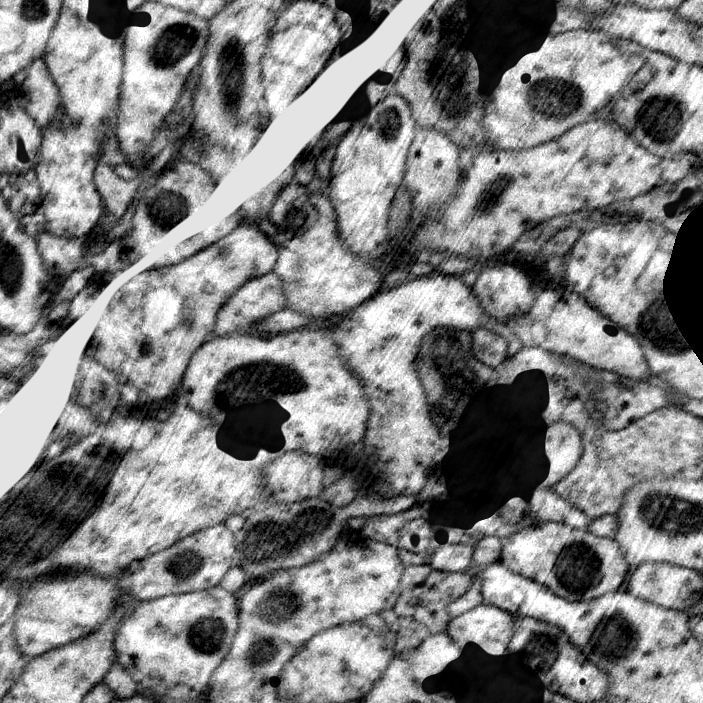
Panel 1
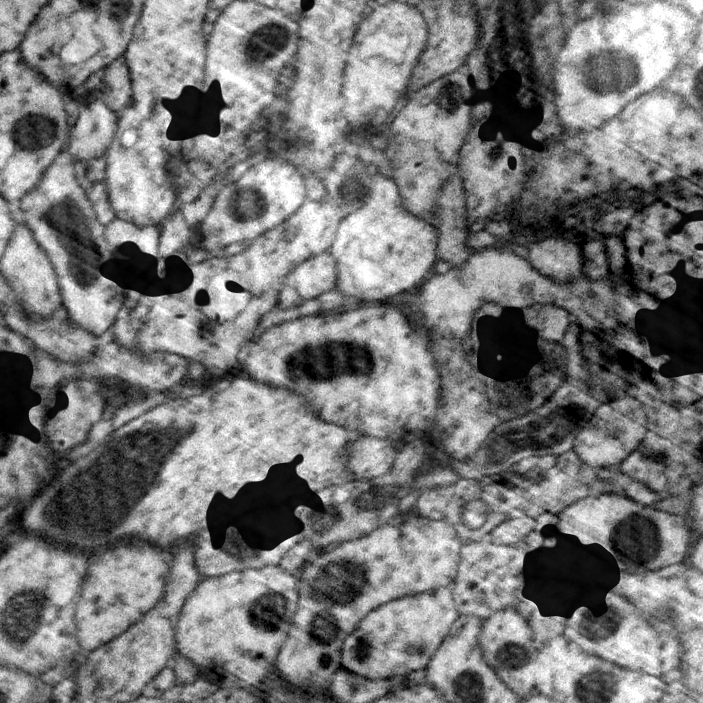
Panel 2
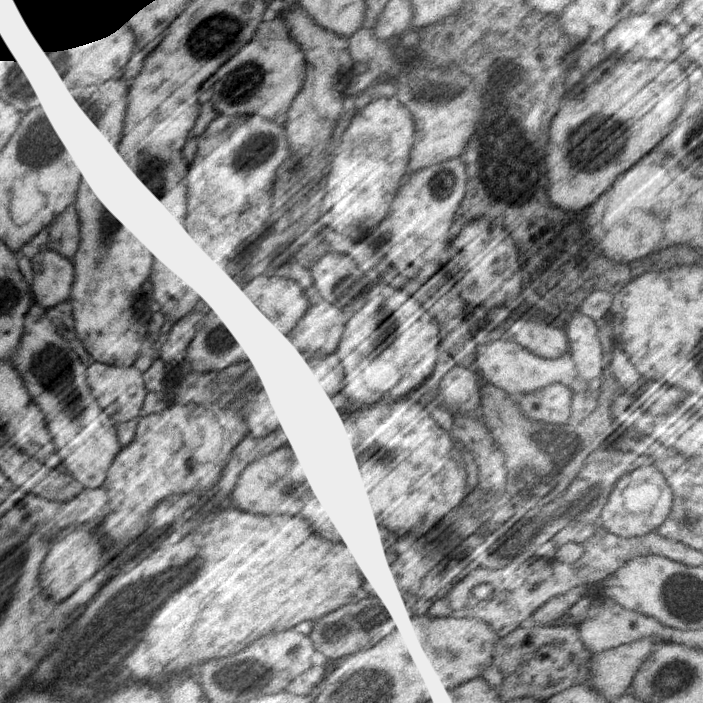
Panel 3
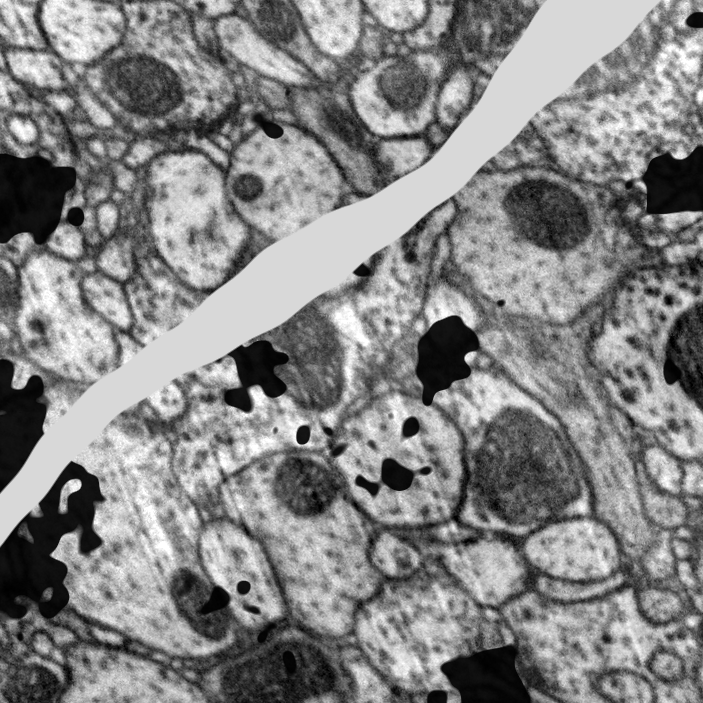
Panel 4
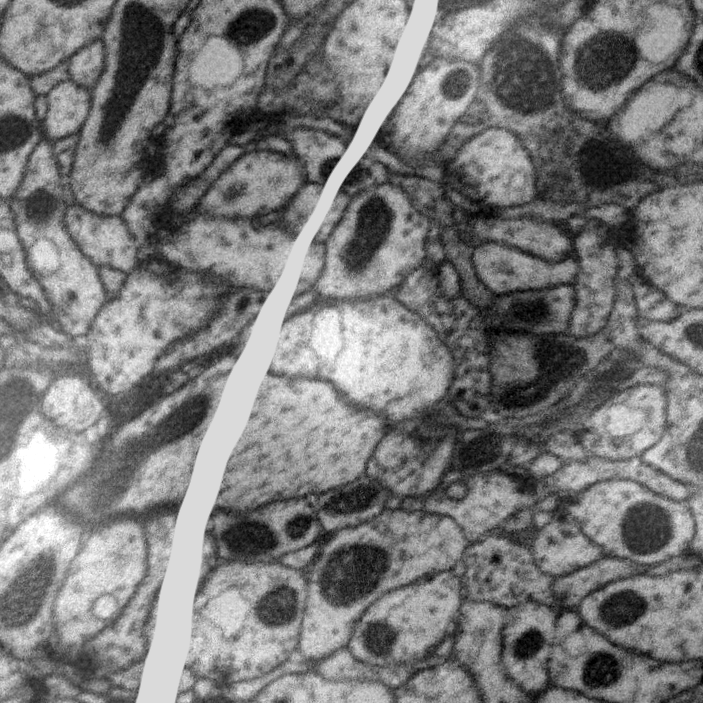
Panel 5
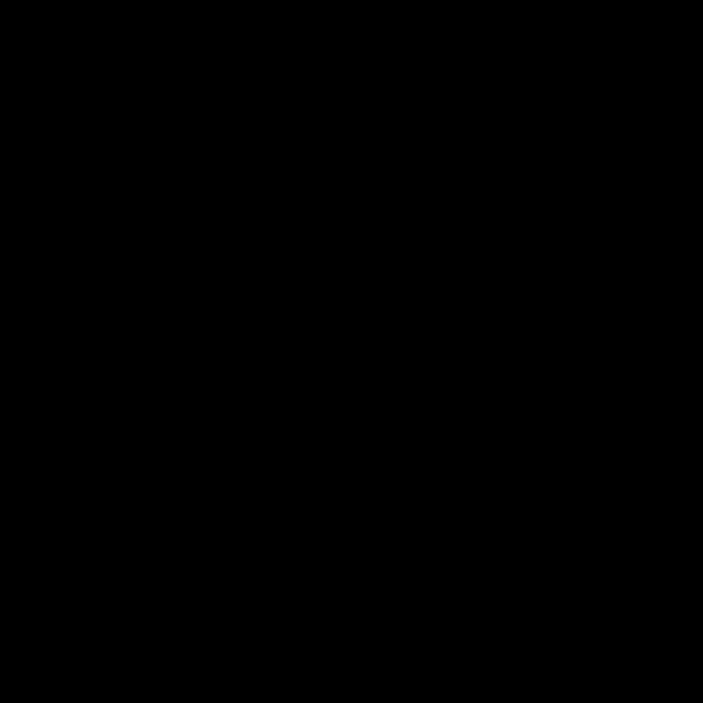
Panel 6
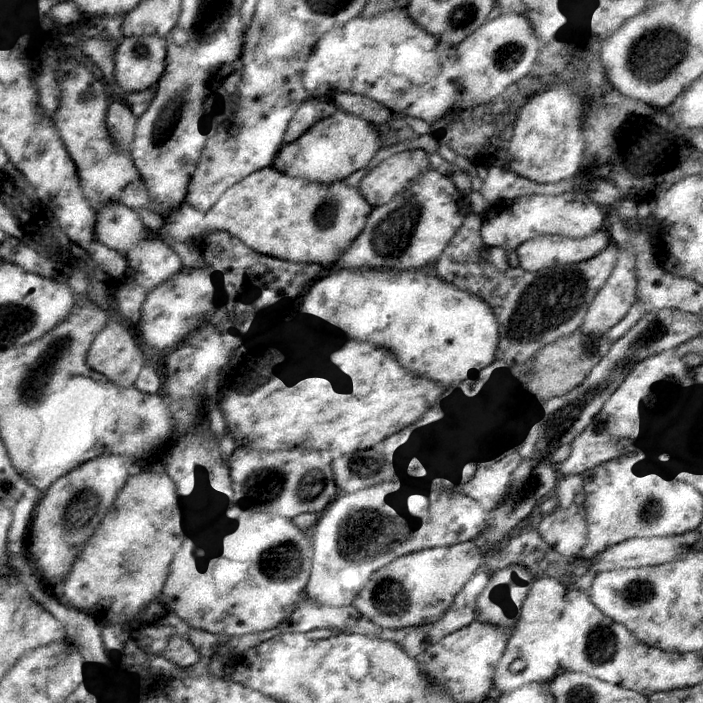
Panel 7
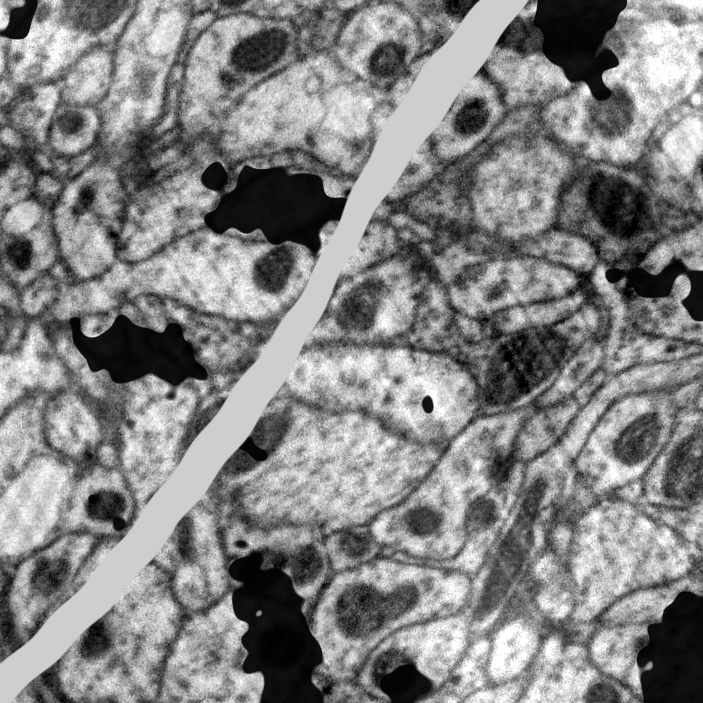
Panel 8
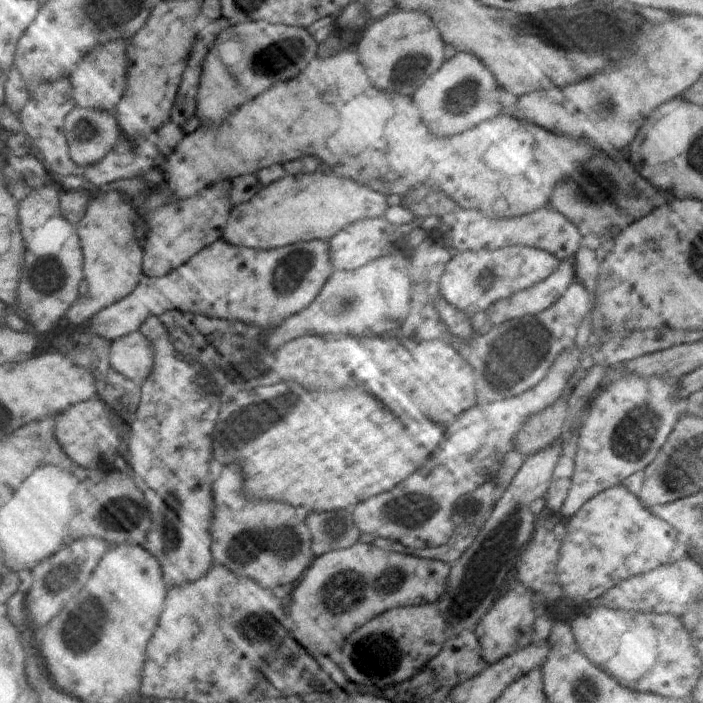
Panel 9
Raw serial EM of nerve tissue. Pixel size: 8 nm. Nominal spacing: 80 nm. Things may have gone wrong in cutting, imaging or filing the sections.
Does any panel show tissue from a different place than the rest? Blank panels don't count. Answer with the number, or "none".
4

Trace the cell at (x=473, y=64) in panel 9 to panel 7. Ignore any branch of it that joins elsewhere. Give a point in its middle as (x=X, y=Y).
(x=502, y=51)

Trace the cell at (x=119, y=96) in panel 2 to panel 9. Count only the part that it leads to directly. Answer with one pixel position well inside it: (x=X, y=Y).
(x=99, y=82)

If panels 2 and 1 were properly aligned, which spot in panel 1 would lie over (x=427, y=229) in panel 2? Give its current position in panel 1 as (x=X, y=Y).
(x=371, y=253)

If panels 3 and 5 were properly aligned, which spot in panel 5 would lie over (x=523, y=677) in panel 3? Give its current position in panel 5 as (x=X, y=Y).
(x=485, y=584)

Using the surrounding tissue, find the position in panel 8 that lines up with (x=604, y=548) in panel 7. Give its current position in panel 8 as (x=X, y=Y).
(x=598, y=607)

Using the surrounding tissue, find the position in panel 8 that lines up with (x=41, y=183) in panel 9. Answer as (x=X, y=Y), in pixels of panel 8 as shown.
(x=21, y=168)

